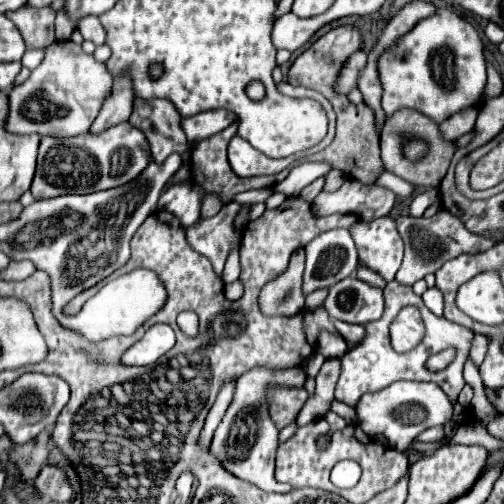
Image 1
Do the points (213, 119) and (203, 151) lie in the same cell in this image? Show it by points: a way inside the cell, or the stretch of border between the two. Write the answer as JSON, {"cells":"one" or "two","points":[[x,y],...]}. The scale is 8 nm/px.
{"cells":"two","points":[[193,145],[198,144],[204,138],[219,134],[228,126],[238,122]]}

